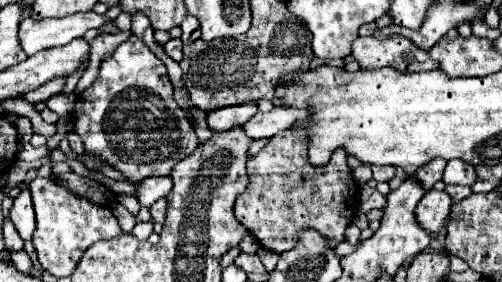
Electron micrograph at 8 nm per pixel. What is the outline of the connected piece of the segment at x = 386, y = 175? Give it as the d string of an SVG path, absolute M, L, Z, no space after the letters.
M372 165L372 173L374 173L374 179L376 181L390 181L394 177L394 167L392 165L386 165L386 167L378 167L378 165Z

